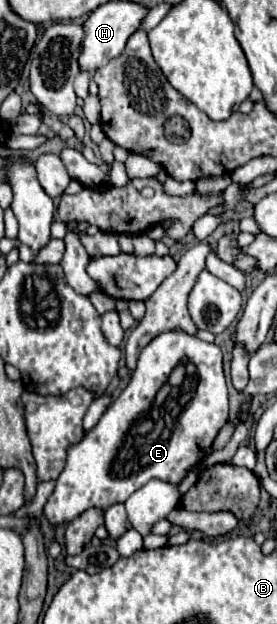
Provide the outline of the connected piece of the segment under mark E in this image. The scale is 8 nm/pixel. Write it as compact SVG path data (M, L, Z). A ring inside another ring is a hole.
M164 332L156 336L138 358L138 366L124 392L108 406L94 430L86 432L84 440L70 446L68 460L62 474L56 480L56 488L46 502L44 514L52 524L70 522L80 516L88 506L100 506L106 510L116 502L126 502L126 498L136 492L150 478L160 478L168 482L182 482L186 470L194 466L202 452L204 456L212 450L212 442L220 428L228 422L228 388L222 368L222 350L216 344L208 344L186 332ZM174 370L182 372L182 382L172 382Z

